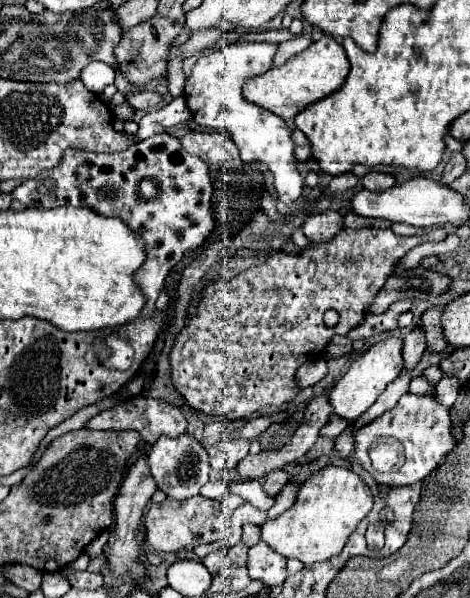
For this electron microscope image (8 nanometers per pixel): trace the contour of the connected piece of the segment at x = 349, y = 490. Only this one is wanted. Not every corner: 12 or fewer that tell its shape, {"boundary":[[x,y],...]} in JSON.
{"boundary":[[329,465],[261,539],[303,565],[343,551],[373,495]]}

